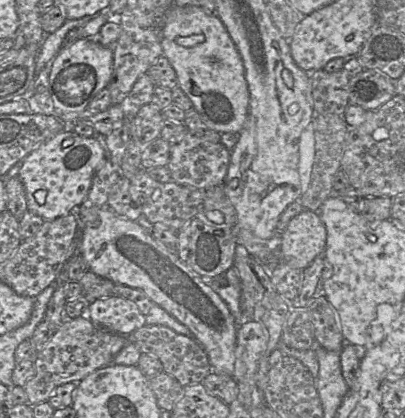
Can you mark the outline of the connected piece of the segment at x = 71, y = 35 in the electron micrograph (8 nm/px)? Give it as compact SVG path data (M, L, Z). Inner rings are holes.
M86 16L80 19L68 19L57 31L46 36L36 60L36 77L47 64L53 63L55 57L65 46L71 45L77 40L77 29L83 27L94 17L95 16Z

